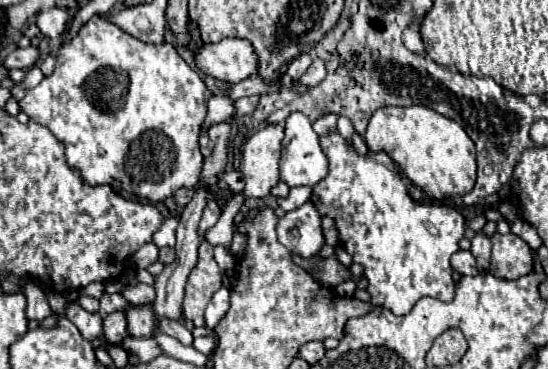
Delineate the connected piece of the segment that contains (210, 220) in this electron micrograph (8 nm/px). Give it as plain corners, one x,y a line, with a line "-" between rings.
212,197
212,199
208,201
208,205
204,207
202,221
200,221
200,225
198,225
198,235
200,235
200,239
204,239
206,231
216,225
216,221
220,219
220,213
222,213
222,211
220,211
220,207
218,207
218,201

